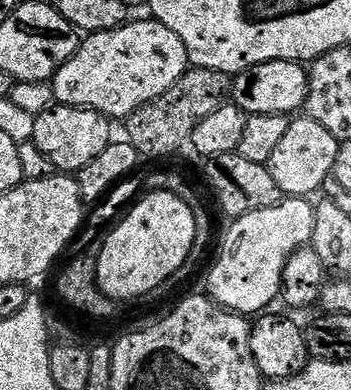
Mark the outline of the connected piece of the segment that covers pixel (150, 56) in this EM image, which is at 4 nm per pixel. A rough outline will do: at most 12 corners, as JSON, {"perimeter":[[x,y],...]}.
{"perimeter":[[131,20],[53,70],[59,105],[125,119],[186,74],[176,31]]}

